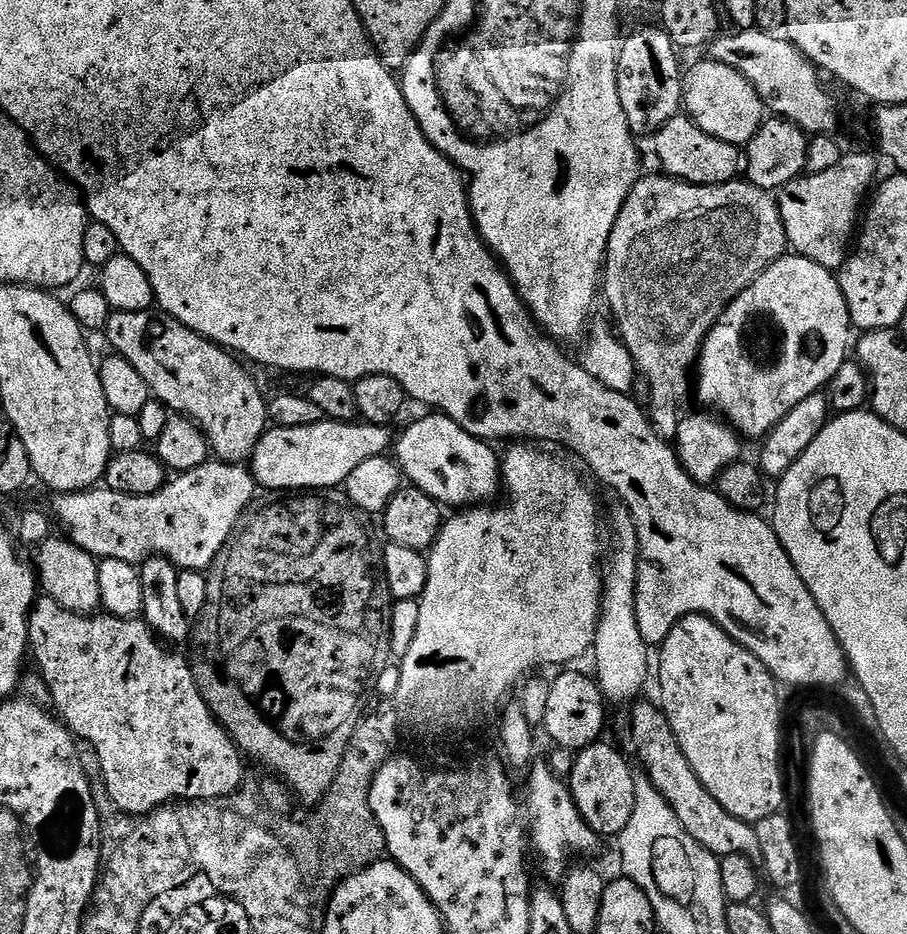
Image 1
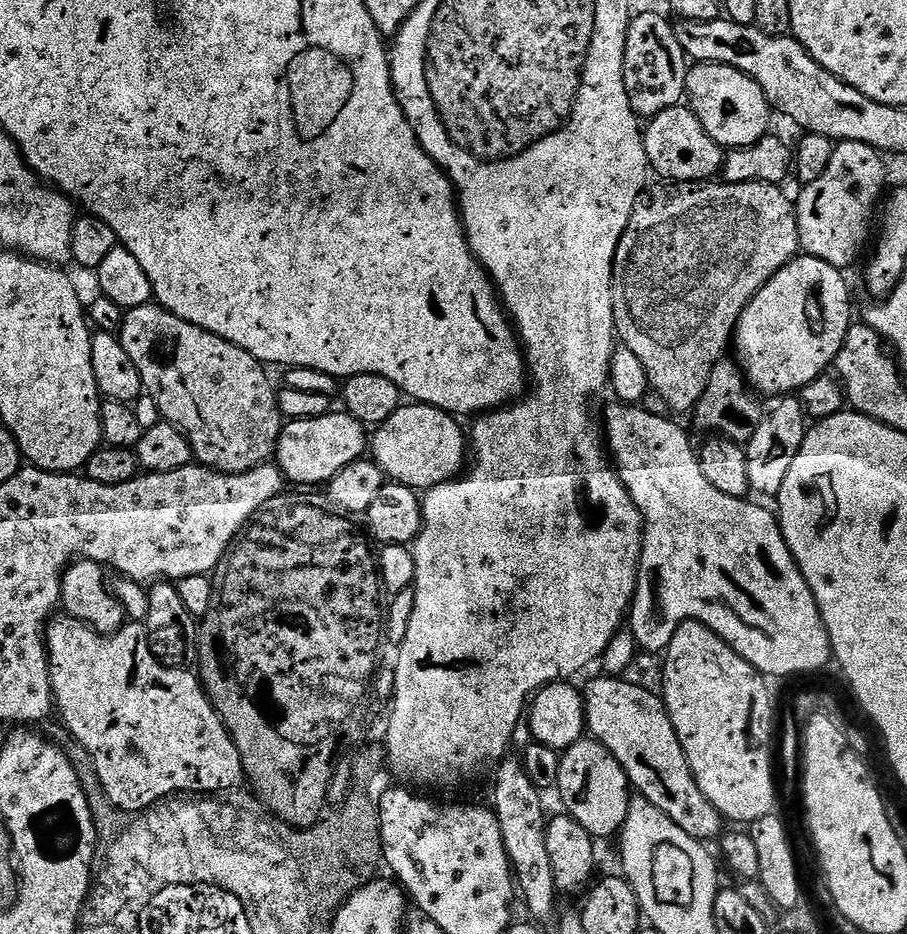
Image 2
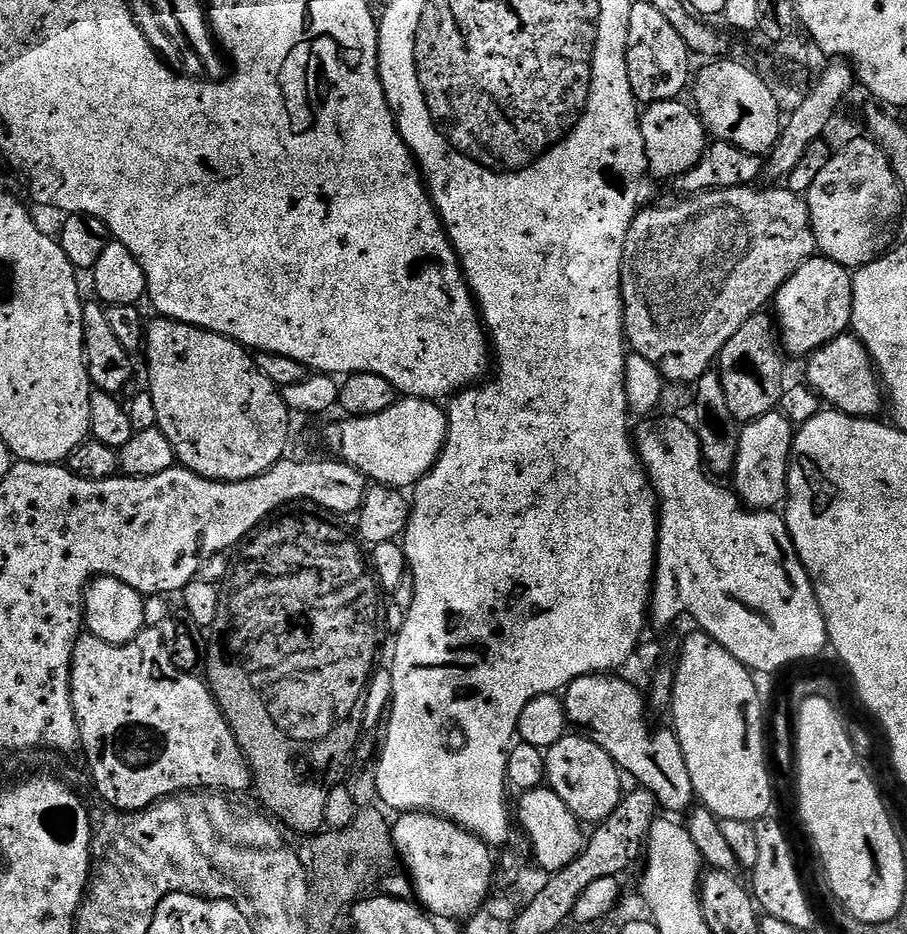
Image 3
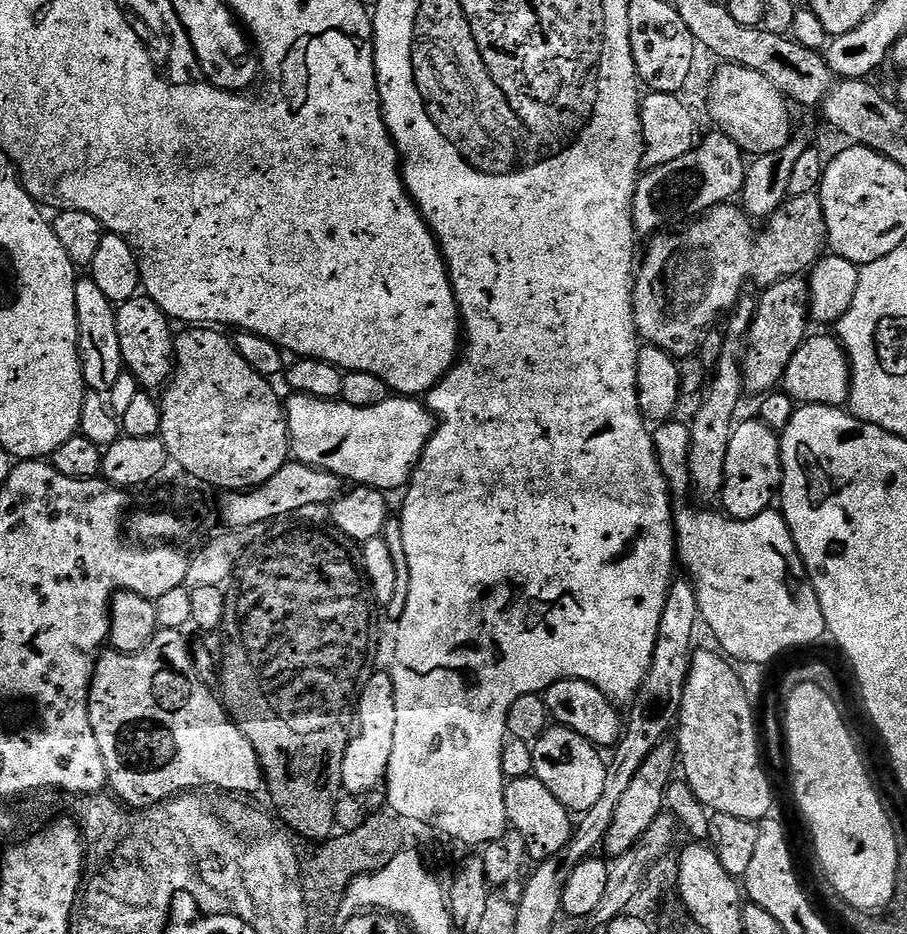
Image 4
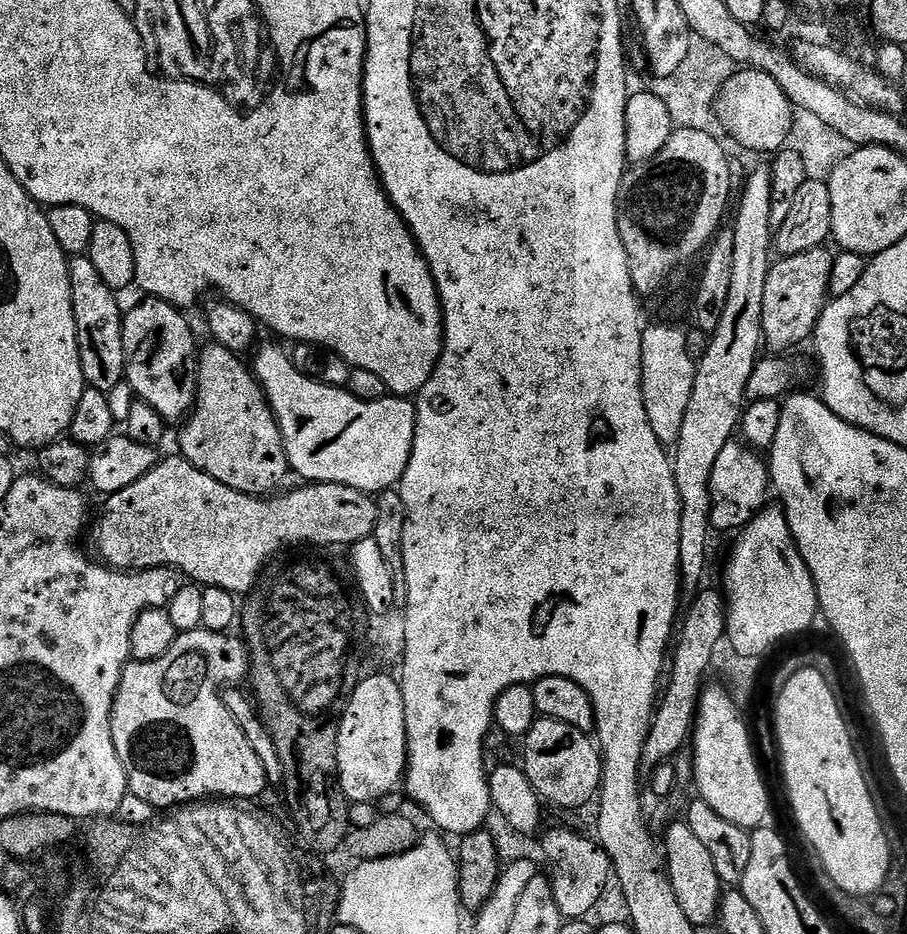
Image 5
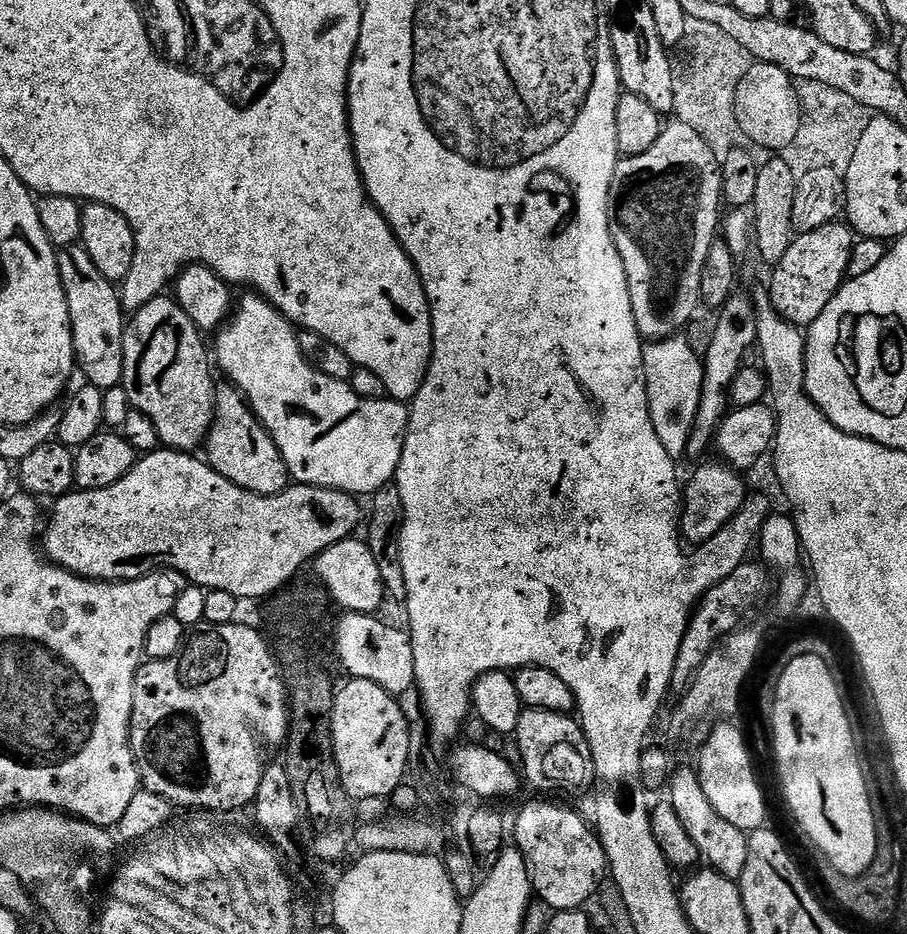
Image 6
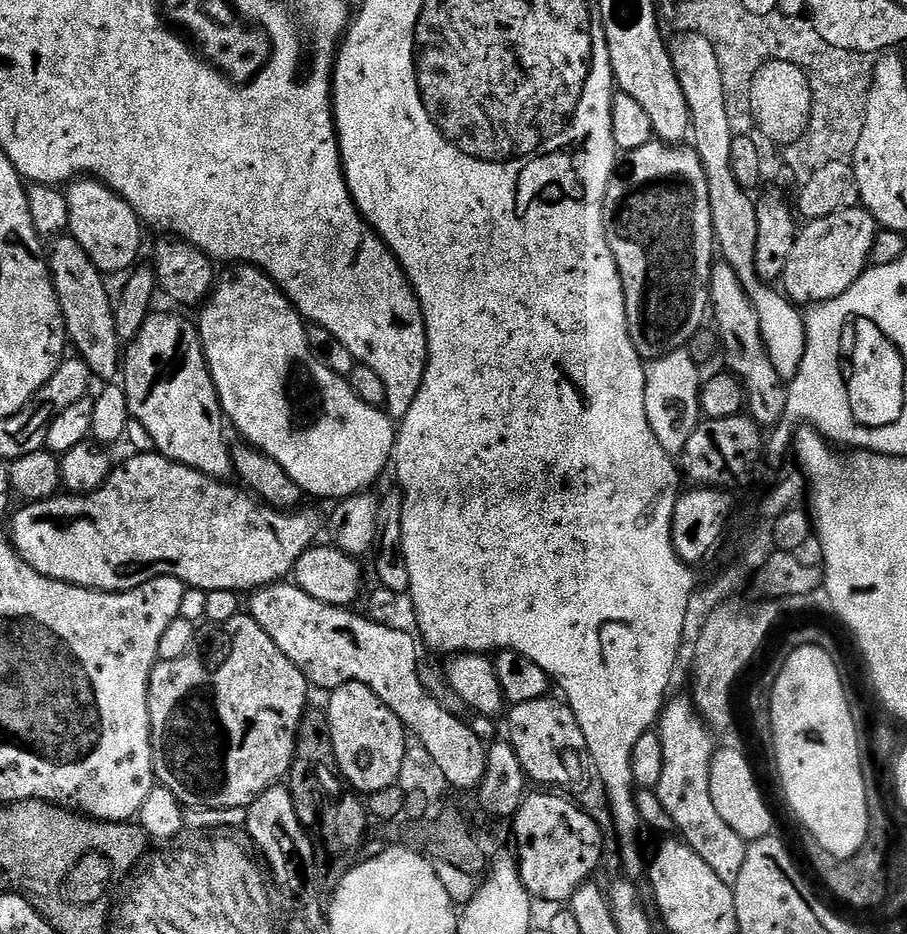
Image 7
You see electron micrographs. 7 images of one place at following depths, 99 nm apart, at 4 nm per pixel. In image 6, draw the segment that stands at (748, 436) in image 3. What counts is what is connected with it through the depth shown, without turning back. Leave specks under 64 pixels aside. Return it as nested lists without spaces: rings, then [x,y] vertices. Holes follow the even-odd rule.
[[[723,462],[708,464],[705,468],[700,468],[692,477],[687,477],[682,488],[682,511],[680,514],[680,531],[683,539],[689,545],[699,546],[705,544],[710,538],[718,534],[743,510],[745,502],[748,501],[750,489],[744,485],[744,480],[739,471],[729,468]]]

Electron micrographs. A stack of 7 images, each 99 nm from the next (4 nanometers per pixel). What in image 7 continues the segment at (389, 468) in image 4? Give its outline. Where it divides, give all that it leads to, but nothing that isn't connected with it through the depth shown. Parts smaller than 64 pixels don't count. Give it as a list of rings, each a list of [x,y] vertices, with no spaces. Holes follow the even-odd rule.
[[[232,264],[225,268],[228,269],[225,272],[221,271],[216,277],[216,287],[212,289],[212,295],[204,301],[199,309],[201,312],[198,329],[201,346],[204,347],[205,360],[208,363],[209,372],[217,390],[217,398],[220,400],[221,410],[227,423],[231,427],[233,424],[244,435],[241,437],[252,447],[259,448],[267,456],[273,456],[278,462],[278,466],[282,466],[282,470],[286,470],[286,474],[290,474],[290,478],[294,478],[294,482],[298,482],[300,489],[309,497],[321,496],[324,500],[339,502],[347,496],[354,496],[358,492],[371,489],[373,487],[371,484],[383,474],[387,464],[389,467],[394,456],[398,428],[392,417],[383,407],[375,408],[362,402],[362,398],[358,398],[358,394],[354,394],[354,390],[349,386],[345,377],[334,374],[334,370],[326,370],[326,366],[322,366],[322,362],[318,362],[318,358],[308,345],[304,317],[297,312],[296,307],[284,297],[278,285],[262,269],[254,264]]]

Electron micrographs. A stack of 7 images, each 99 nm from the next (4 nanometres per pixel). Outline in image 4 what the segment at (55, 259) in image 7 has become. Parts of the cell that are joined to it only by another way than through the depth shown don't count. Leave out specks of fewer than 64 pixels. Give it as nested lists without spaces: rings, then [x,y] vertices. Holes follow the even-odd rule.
[[[90,278],[77,279],[74,302],[78,310],[78,342],[80,343],[80,365],[85,385],[93,392],[111,393],[114,385],[121,383],[126,369],[119,345],[118,325],[115,321],[117,305],[102,294],[98,282]]]

